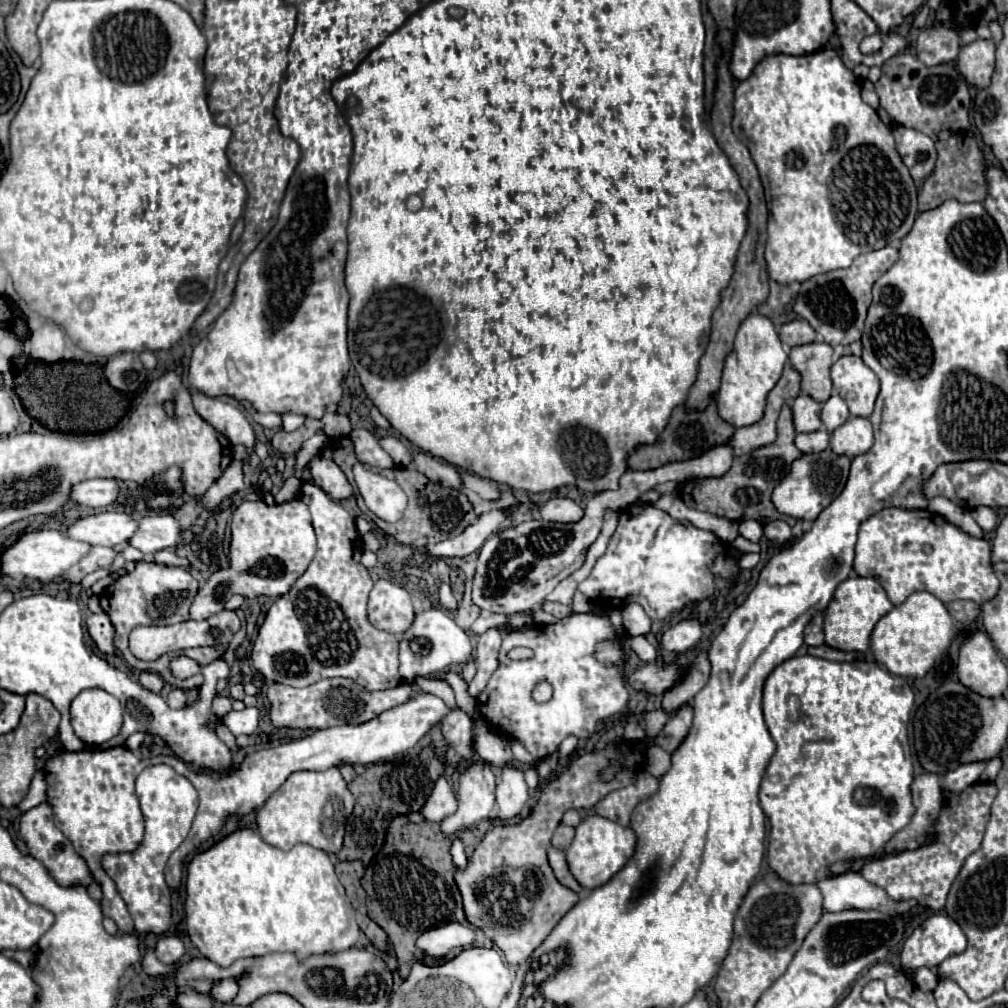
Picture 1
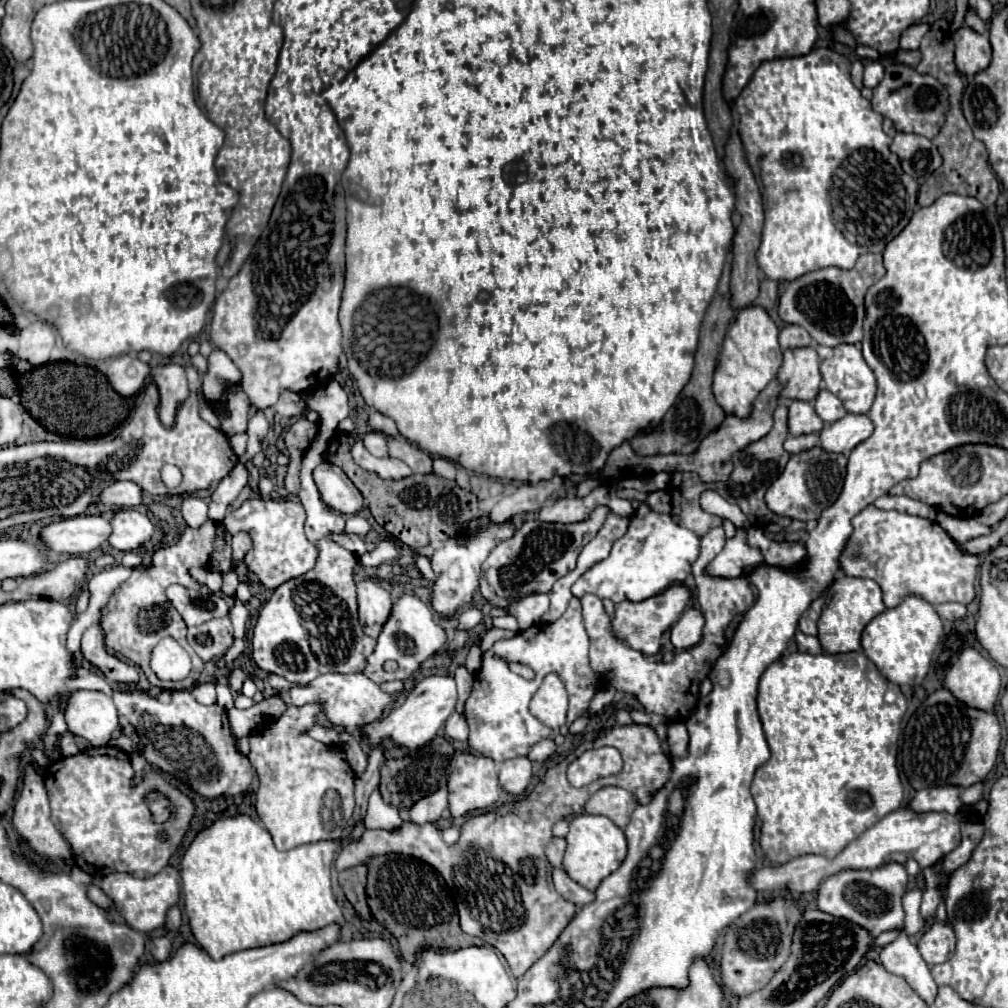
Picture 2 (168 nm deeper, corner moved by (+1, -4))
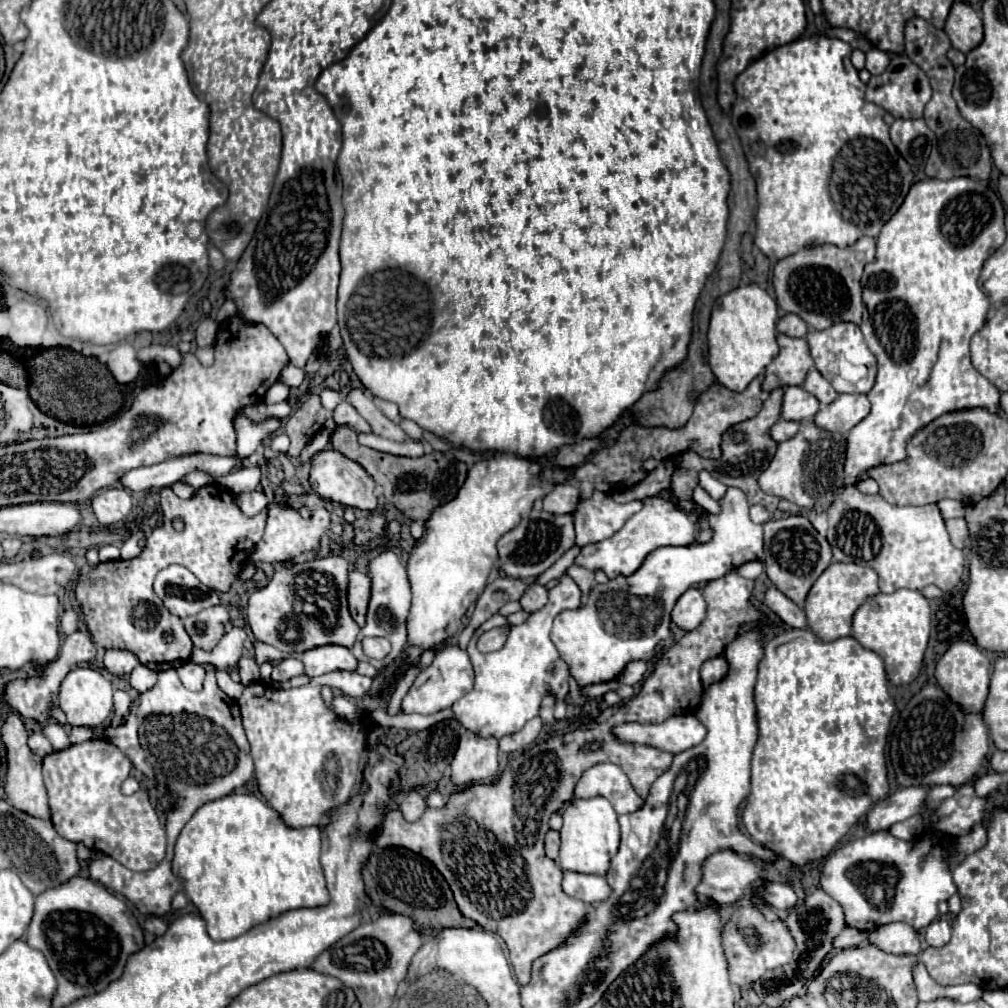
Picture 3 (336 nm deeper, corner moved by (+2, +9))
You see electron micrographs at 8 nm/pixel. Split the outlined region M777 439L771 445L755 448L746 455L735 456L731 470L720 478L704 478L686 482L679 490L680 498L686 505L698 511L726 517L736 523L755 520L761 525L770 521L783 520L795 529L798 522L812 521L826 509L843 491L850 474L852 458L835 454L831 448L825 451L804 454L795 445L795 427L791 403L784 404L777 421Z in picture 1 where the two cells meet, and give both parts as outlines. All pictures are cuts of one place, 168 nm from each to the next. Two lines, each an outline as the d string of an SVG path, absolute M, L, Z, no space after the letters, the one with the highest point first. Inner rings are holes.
M791 403L783 405L776 424L777 439L774 443L755 448L755 450L747 452L746 455L735 456L731 470L723 477L686 482L679 490L680 498L690 508L720 515L720 517L726 517L736 523L755 520L759 521L761 525L765 525L770 521L783 520L792 529L795 529L798 525L796 519L782 515L776 511L775 504L772 503L772 492L775 487L787 476L793 461L804 454L795 445L796 432Z
M831 448L803 454L793 461L787 476L772 492L772 503L775 504L776 511L788 517L794 517L797 522L802 520L814 522L821 511L843 491L849 478L851 463L852 458L837 455Z

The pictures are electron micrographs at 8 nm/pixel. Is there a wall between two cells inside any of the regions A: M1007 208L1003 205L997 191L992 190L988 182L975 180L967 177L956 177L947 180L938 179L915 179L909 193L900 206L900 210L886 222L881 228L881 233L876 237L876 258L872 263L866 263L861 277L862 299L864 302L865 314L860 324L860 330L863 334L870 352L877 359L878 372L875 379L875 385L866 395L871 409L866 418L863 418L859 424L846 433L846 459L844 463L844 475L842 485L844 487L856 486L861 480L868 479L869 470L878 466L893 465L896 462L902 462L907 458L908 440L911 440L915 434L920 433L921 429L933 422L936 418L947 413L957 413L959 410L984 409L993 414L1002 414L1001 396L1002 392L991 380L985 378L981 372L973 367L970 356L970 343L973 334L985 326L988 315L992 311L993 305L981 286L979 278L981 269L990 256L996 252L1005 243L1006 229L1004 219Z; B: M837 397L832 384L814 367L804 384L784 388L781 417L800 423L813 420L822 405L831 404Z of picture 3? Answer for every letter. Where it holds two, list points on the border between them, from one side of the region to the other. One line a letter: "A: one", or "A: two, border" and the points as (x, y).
A: one
B: two, border (802, 384), (812, 395), (821, 405)

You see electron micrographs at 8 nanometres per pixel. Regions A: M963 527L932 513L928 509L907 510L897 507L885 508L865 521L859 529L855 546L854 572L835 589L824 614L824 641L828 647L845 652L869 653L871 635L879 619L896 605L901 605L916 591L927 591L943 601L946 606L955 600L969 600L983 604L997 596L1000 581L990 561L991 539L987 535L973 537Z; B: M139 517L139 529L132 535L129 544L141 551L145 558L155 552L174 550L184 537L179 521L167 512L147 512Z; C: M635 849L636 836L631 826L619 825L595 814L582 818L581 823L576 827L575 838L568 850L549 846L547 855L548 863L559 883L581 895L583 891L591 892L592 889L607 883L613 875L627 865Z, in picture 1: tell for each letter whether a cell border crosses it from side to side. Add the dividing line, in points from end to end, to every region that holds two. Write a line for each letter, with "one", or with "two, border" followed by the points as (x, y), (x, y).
A: two, border (853, 573), (875, 578), (882, 586), (893, 606)
B: one
C: two, border (566, 850), (568, 871), (583, 890)

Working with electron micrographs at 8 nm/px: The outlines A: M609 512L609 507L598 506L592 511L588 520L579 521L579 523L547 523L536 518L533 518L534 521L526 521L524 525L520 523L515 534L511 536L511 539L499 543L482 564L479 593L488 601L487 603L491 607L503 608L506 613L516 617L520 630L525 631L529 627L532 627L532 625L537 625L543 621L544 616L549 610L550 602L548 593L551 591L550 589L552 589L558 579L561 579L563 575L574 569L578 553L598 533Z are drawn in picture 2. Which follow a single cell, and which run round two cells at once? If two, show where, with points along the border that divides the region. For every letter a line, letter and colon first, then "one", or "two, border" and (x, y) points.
A: two, border (547, 594), (545, 592), (533, 592), (512, 601), (503, 608)

